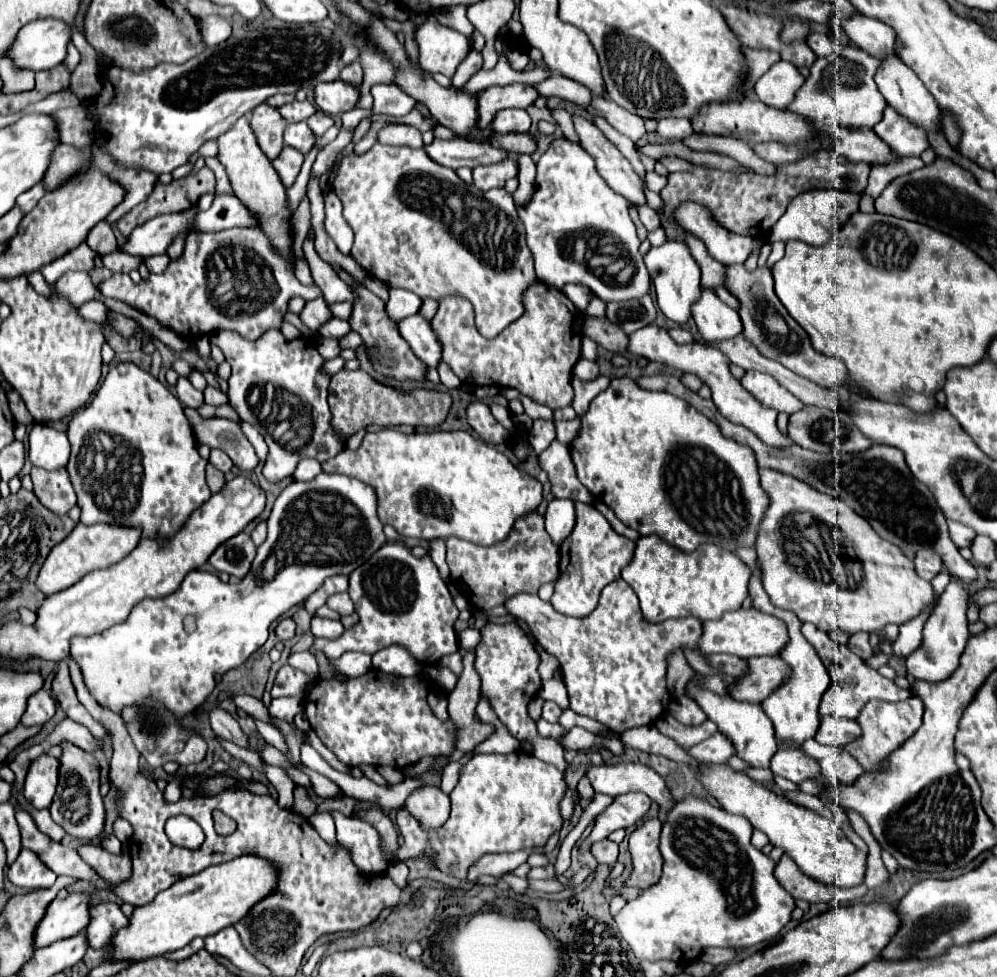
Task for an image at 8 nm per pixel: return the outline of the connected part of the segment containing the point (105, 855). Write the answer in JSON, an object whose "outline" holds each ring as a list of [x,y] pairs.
{"outline":[[[93,843],[79,847],[77,853],[91,869],[95,869],[99,877],[103,877],[103,881],[109,883],[109,889],[115,889],[119,883],[131,877],[131,857],[127,853],[111,855],[109,851]]]}

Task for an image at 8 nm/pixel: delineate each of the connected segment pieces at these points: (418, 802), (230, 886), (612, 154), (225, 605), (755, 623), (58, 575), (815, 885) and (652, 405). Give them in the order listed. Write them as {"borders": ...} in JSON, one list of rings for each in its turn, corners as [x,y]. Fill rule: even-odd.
{"borders":[[[[425,783],[405,799],[405,807],[409,807],[409,811],[419,817],[425,829],[435,829],[449,817],[449,795],[445,795],[441,787]]],[[[241,855],[241,857],[235,857],[227,863],[211,865],[197,875],[185,877],[185,879],[177,881],[175,885],[171,885],[165,893],[159,893],[151,905],[135,907],[135,913],[129,919],[129,927],[121,929],[113,937],[113,943],[111,943],[113,959],[135,959],[135,961],[151,959],[151,957],[159,957],[167,951],[181,949],[195,937],[215,935],[221,929],[241,921],[253,909],[253,905],[257,905],[259,901],[263,901],[265,897],[275,893],[277,891],[277,881],[279,881],[277,867],[273,863],[269,863],[267,859],[257,857],[257,855]]],[[[573,117],[577,135],[581,137],[581,145],[595,159],[595,167],[599,175],[607,181],[607,185],[623,195],[633,205],[645,205],[645,191],[641,177],[633,171],[631,163],[621,155],[621,151],[605,139],[605,135],[587,119]]],[[[319,473],[313,481],[293,481],[277,497],[267,527],[267,539],[257,547],[252,569],[238,584],[221,583],[217,575],[196,569],[187,574],[175,595],[138,603],[125,623],[113,625],[93,637],[73,637],[71,655],[81,665],[89,693],[115,713],[121,713],[125,705],[141,701],[143,697],[155,697],[177,717],[185,717],[213,691],[215,673],[227,673],[239,667],[267,641],[273,619],[303,603],[327,577],[349,575],[387,543],[377,517],[375,489],[347,475]],[[189,615],[195,619],[195,631],[191,633],[187,633],[183,625],[183,619]]],[[[749,607],[749,609],[737,609],[725,613],[717,621],[703,621],[703,633],[701,639],[697,641],[697,649],[705,655],[729,653],[747,659],[747,657],[763,655],[777,656],[779,649],[783,649],[785,643],[787,643],[787,627],[783,625],[783,621]]],[[[77,523],[75,529],[59,545],[55,545],[55,549],[51,549],[35,583],[39,585],[39,589],[45,595],[59,593],[59,591],[75,585],[87,573],[97,571],[97,569],[107,569],[113,563],[121,561],[127,553],[131,553],[137,547],[139,539],[141,539],[139,527],[111,525],[111,523],[97,523],[97,525]]],[[[783,855],[775,869],[777,881],[791,893],[795,899],[805,899],[809,903],[829,903],[835,899],[835,887],[827,883],[819,883],[805,873],[801,873],[795,861],[789,855]]],[[[619,377],[613,379],[611,385],[599,393],[589,409],[581,415],[581,431],[577,433],[577,437],[569,443],[569,451],[571,451],[571,459],[577,471],[579,481],[599,499],[603,501],[607,507],[611,507],[615,511],[615,515],[631,529],[635,529],[639,535],[659,535],[663,541],[667,541],[669,545],[683,549],[683,551],[695,551],[699,545],[703,543],[713,543],[719,545],[723,549],[731,549],[735,551],[735,547],[753,547],[755,539],[757,539],[757,531],[759,531],[759,521],[763,519],[763,513],[767,509],[767,495],[763,493],[761,485],[759,485],[759,473],[755,469],[755,455],[751,453],[751,449],[747,449],[745,445],[739,445],[737,441],[731,441],[727,437],[723,437],[719,433],[719,427],[707,419],[703,413],[699,413],[697,409],[691,409],[691,405],[687,405],[687,401],[673,397],[669,393],[659,393],[659,391],[645,391],[645,389],[637,389],[635,381],[629,377]]]]}

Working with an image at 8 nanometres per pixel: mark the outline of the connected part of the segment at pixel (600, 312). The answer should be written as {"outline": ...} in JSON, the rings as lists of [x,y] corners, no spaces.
{"outline":[[[594,296],[584,311],[584,314],[587,314],[588,316],[603,316],[605,314],[606,306],[604,301]]]}

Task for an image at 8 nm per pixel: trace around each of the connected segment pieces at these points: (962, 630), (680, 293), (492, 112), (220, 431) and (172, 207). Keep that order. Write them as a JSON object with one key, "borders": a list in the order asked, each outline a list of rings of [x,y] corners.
{"borders":[[[[951,579],[951,583],[947,585],[945,593],[939,597],[933,613],[929,615],[929,619],[925,623],[923,643],[905,661],[909,675],[913,675],[915,679],[935,683],[935,681],[943,681],[945,677],[949,677],[957,669],[959,657],[961,657],[961,653],[965,649],[965,643],[969,639],[967,615],[965,615],[967,613],[967,601],[969,601],[967,589],[957,579]]],[[[667,241],[661,247],[651,247],[649,253],[645,255],[645,265],[655,285],[657,307],[661,309],[661,313],[675,323],[687,323],[691,317],[691,305],[701,297],[701,285],[699,285],[701,269],[691,257],[687,245],[677,241]]],[[[505,85],[505,87],[489,87],[485,91],[479,91],[479,121],[483,125],[491,125],[495,115],[503,109],[519,107],[527,109],[533,105],[539,97],[539,91],[529,85]]],[[[189,407],[185,409],[185,413],[199,441],[209,445],[211,449],[225,451],[235,467],[239,467],[241,471],[253,471],[259,465],[259,457],[255,455],[253,445],[237,423],[229,419],[203,419]]],[[[203,167],[197,173],[191,173],[183,179],[171,181],[169,185],[159,183],[155,193],[143,205],[135,207],[127,217],[117,223],[117,229],[127,237],[131,229],[143,225],[145,221],[163,215],[163,213],[179,213],[183,209],[195,207],[199,197],[205,193],[215,193],[215,175],[211,169]]]]}

